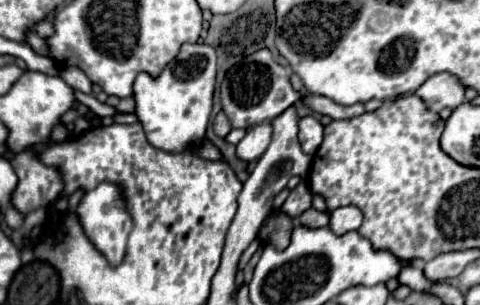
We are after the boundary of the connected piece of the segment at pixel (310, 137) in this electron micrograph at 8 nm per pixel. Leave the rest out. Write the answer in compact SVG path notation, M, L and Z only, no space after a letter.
M308 116L308 118L302 118L298 122L298 128L300 128L298 130L298 140L300 140L302 150L306 154L314 154L316 148L322 144L322 130L324 130L324 126L316 118Z

